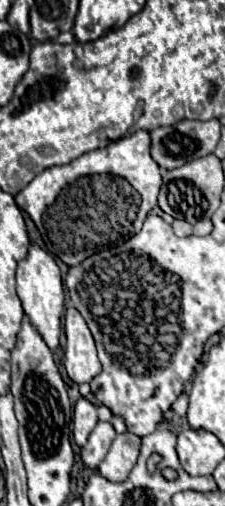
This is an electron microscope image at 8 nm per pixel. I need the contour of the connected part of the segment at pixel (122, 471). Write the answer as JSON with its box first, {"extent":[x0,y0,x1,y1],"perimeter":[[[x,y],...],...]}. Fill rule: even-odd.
{"extent":[97,432,141,482],"perimeter":[[[129,432],[117,434],[117,438],[113,440],[105,460],[97,466],[99,474],[111,482],[123,482],[137,462],[139,446],[141,446],[139,436],[135,438]]]}

